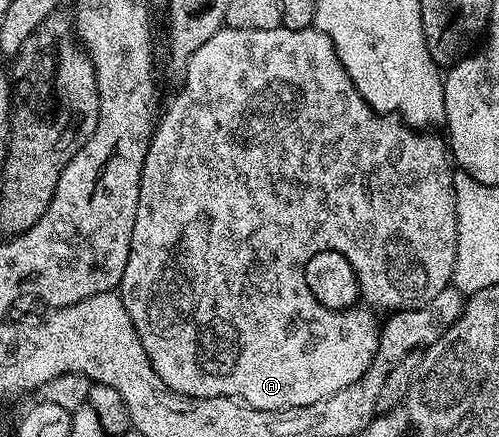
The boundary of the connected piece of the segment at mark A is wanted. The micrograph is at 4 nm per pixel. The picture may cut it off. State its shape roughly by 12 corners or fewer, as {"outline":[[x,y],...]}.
{"outline":[[223,26],[120,294],[176,393],[307,407],[451,286],[445,138]]}

